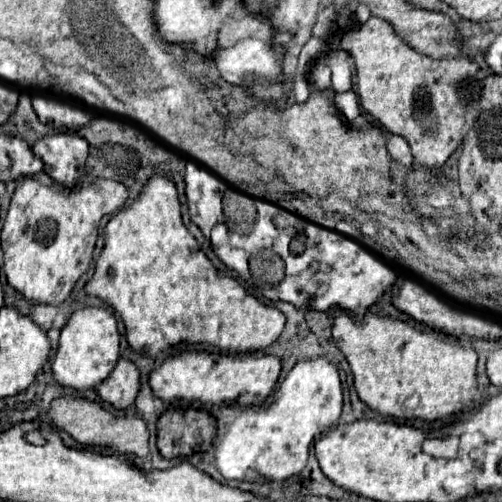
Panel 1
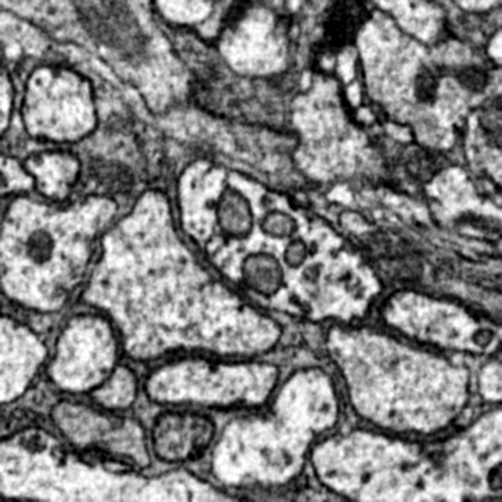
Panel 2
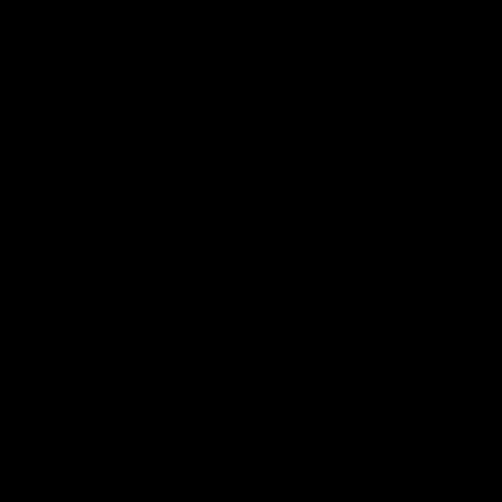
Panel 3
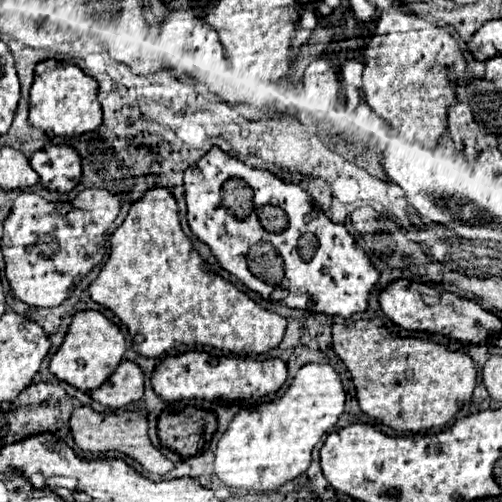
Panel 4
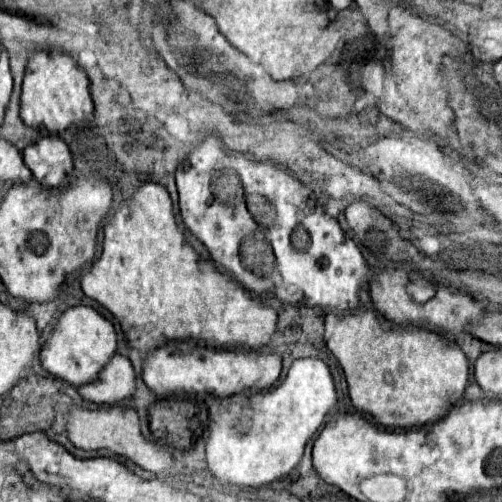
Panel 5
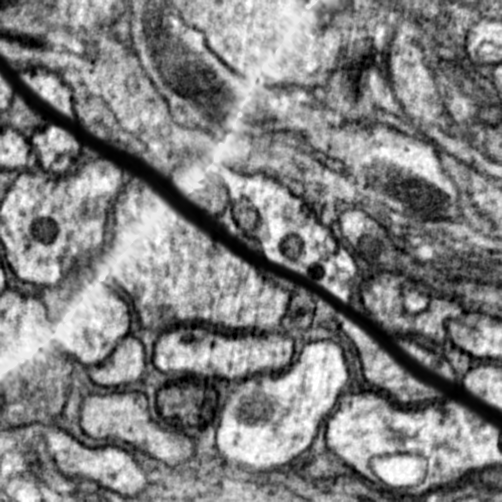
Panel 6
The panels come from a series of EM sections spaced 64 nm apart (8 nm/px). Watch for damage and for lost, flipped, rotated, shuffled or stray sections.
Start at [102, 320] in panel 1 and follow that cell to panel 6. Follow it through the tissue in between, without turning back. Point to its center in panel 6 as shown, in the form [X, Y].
[94, 315]

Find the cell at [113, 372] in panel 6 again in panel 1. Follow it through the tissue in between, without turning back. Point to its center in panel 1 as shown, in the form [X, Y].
[121, 390]

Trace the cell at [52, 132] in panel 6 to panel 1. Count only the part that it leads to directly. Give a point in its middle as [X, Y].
[65, 156]

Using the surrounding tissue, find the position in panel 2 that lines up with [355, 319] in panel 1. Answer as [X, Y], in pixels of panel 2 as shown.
[349, 334]

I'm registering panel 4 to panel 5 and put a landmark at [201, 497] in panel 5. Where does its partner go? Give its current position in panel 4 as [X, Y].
[208, 500]

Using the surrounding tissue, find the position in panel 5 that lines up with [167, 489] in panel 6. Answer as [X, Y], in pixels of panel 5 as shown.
[158, 500]

